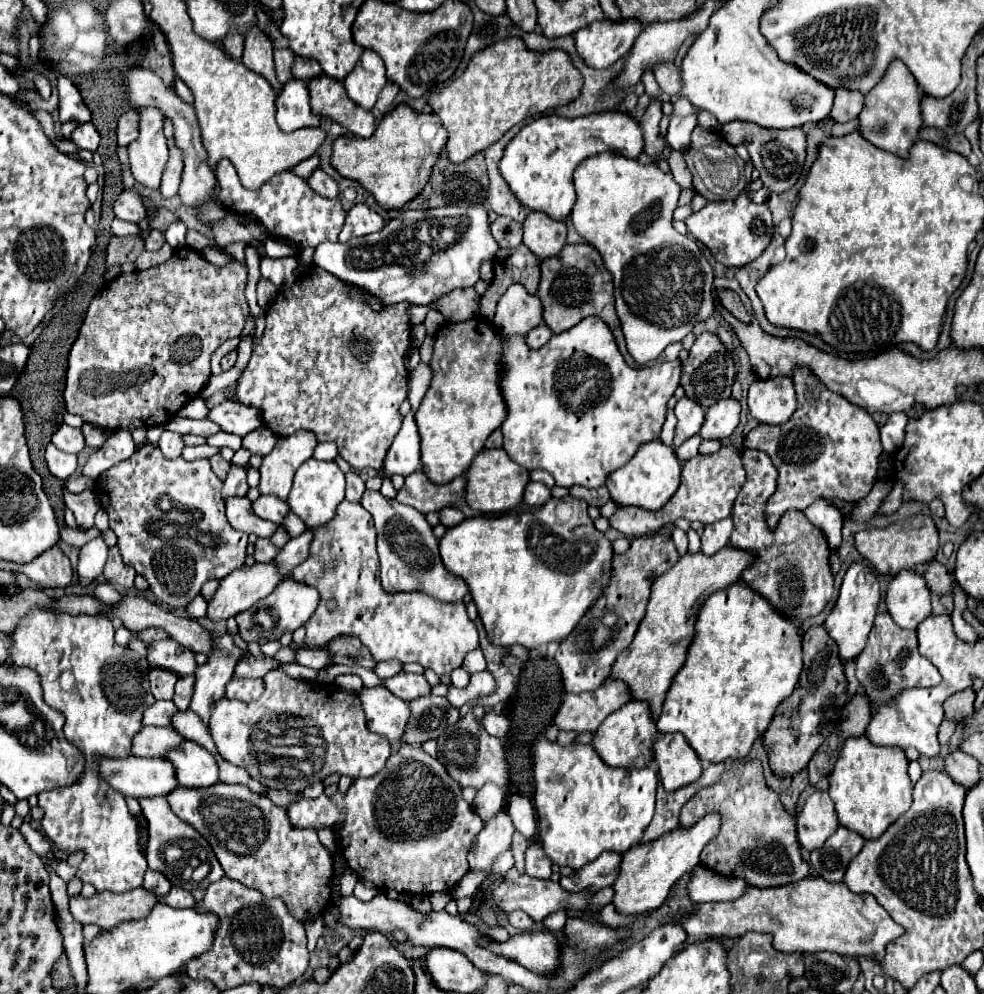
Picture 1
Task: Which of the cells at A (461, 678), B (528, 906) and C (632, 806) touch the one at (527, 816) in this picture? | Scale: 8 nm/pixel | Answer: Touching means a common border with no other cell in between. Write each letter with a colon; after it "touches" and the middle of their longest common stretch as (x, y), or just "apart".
A: apart
B: apart
C: touches (536, 818)

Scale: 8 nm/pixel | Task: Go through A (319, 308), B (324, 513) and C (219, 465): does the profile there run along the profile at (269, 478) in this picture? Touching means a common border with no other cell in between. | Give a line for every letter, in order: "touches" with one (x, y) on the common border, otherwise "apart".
A: touches (299, 430)
B: touches (294, 475)
C: apart

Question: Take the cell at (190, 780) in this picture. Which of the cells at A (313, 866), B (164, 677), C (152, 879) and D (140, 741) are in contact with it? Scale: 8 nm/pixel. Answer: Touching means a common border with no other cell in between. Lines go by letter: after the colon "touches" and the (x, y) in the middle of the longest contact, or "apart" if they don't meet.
A: touches (197, 787)
B: apart
C: apart
D: touches (173, 748)

